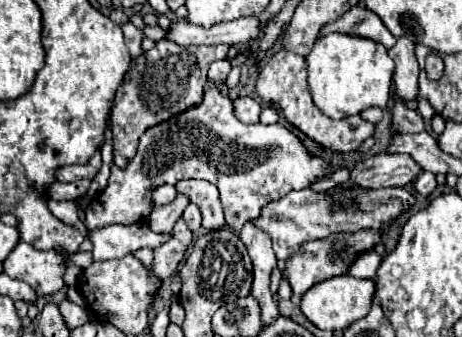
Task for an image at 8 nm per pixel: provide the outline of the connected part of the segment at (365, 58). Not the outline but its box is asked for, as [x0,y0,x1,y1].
[307,33,395,119]

